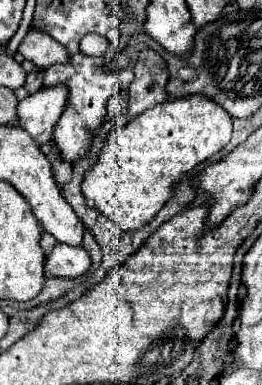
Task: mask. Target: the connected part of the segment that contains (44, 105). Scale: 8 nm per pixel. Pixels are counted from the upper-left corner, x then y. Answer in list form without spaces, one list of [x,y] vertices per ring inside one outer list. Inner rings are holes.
[[[58,82],[56,86],[42,86],[32,96],[20,100],[18,118],[20,128],[24,128],[36,144],[52,140],[54,126],[60,120],[68,98],[68,86]]]

